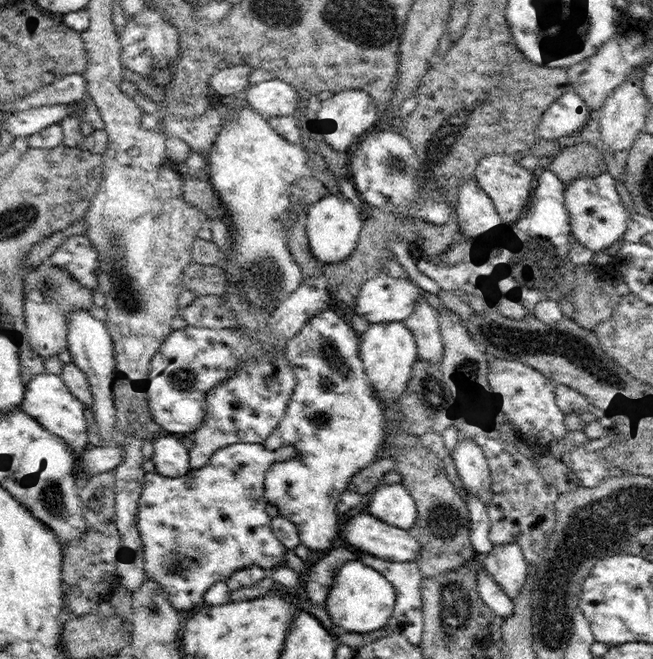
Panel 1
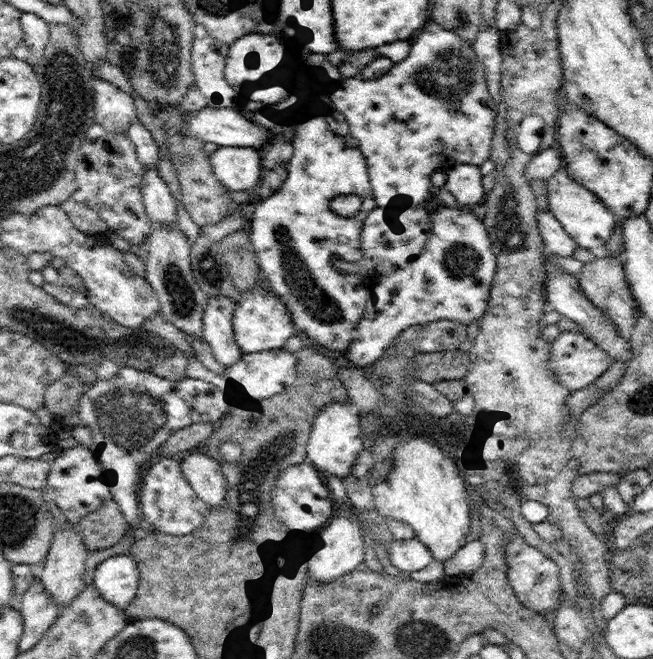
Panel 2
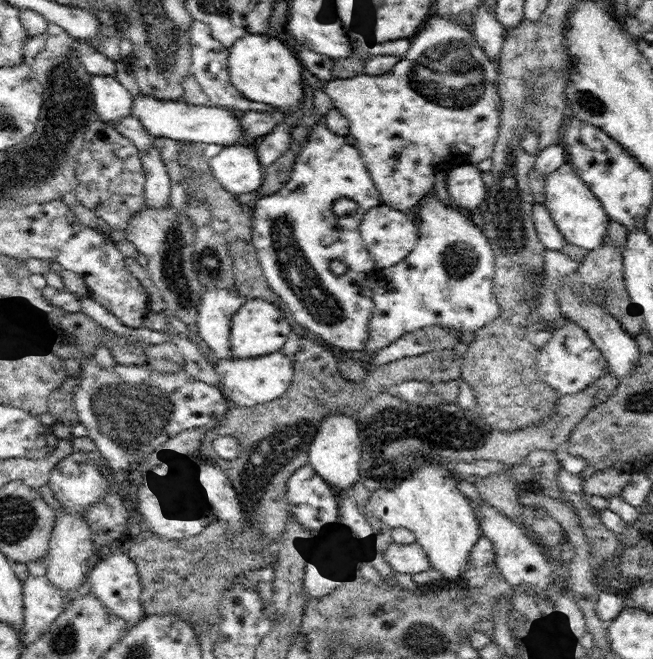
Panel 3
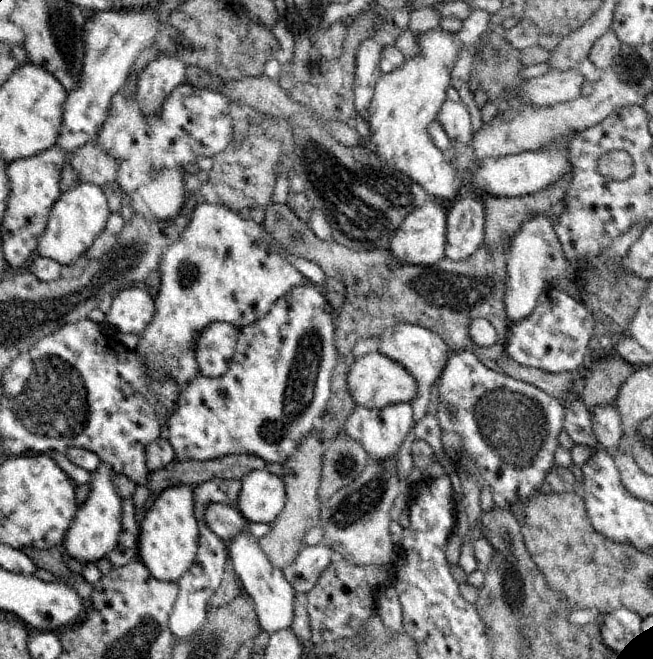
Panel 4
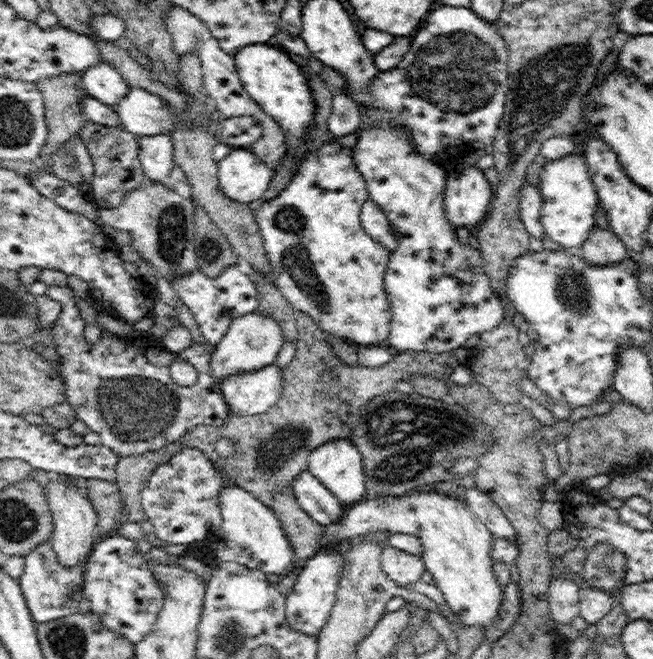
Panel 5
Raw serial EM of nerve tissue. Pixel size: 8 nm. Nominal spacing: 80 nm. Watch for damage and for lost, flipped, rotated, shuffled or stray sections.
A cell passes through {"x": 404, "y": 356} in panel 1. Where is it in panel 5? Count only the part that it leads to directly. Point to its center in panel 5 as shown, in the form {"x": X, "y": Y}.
{"x": 253, "y": 342}

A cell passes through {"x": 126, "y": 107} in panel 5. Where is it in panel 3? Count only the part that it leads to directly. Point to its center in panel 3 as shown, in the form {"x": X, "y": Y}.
{"x": 185, "y": 123}

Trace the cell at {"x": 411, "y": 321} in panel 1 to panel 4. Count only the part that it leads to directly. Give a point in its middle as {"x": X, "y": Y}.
{"x": 381, "y": 431}

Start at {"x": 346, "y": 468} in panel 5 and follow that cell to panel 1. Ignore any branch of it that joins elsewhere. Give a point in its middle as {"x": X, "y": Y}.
{"x": 333, "y": 224}

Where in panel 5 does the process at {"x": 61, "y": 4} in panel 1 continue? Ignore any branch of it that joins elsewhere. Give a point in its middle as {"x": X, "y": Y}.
{"x": 645, "y": 642}

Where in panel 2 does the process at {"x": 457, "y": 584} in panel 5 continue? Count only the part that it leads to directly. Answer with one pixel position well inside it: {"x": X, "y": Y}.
{"x": 426, "y": 489}

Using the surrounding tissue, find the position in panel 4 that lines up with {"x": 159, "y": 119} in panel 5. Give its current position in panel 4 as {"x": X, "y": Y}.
{"x": 273, "y": 593}

